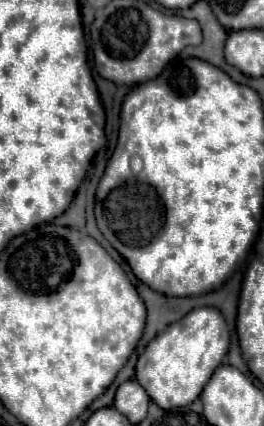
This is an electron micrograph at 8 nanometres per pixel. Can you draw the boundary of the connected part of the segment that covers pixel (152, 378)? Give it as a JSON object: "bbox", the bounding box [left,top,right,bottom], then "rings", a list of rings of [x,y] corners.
{"bbox":[137,308,229,408],"rings":[[[195,308],[175,322],[163,336],[151,340],[137,360],[137,382],[149,392],[149,398],[165,408],[181,408],[191,404],[201,388],[209,382],[213,370],[223,362],[229,350],[227,322],[217,308]]]}

